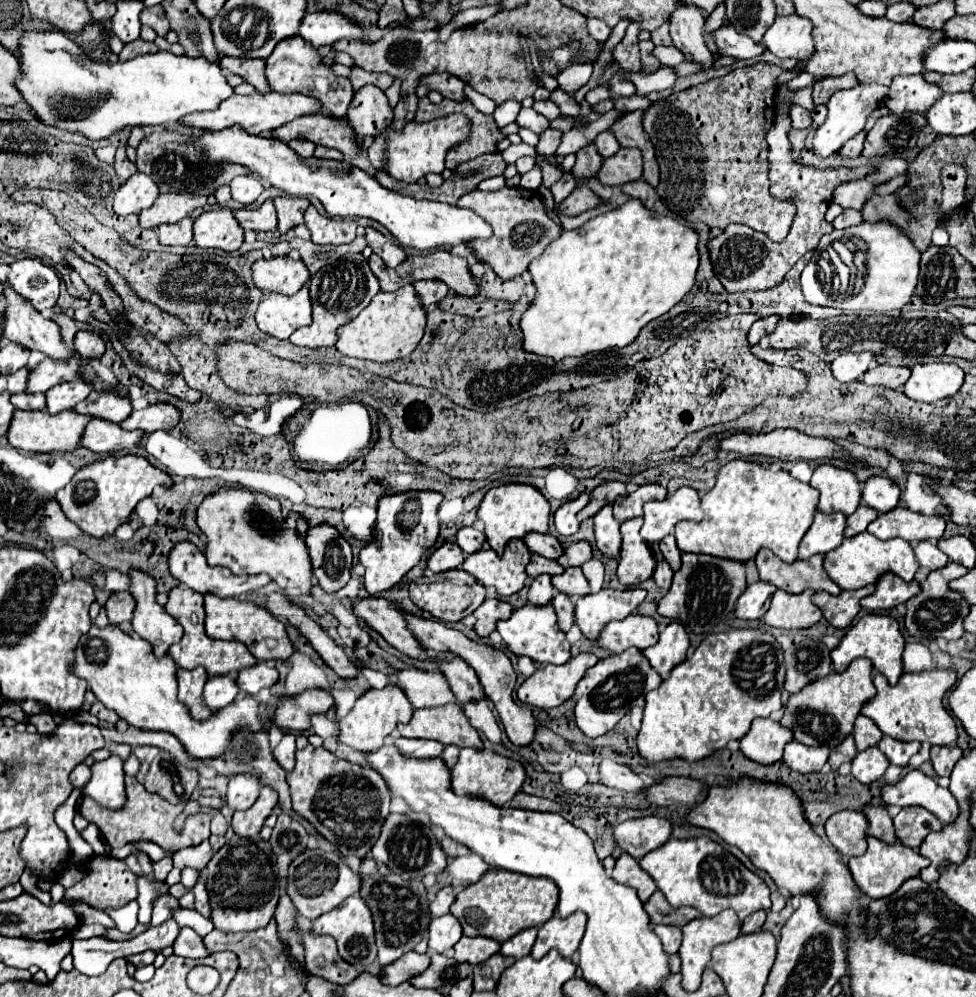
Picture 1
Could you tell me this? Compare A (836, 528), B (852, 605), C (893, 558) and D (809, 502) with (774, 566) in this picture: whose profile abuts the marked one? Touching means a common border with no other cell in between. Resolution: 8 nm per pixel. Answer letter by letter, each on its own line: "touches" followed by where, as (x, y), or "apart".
A: touches (811, 556)
B: touches (828, 592)
C: touches (829, 575)
D: touches (776, 555)

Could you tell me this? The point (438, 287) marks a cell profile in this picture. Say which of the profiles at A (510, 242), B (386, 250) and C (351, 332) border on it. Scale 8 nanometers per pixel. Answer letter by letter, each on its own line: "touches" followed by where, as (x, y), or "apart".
A: apart
B: apart
C: touches (418, 297)

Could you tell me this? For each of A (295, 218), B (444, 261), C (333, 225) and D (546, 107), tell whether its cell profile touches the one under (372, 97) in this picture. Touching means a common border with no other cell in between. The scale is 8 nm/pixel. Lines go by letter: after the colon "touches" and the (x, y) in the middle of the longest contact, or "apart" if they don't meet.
A: apart
B: apart
C: apart
D: apart

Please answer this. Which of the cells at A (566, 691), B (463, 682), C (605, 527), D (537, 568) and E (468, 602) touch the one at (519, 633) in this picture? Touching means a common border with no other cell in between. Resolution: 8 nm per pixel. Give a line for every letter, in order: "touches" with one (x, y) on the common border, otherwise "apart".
A: touches (557, 664)
B: apart
C: apart
D: apart
E: apart

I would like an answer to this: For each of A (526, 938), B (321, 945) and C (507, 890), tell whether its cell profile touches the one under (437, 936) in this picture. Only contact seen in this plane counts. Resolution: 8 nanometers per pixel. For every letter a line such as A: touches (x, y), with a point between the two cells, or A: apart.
A: apart
B: apart
C: touches (457, 920)

